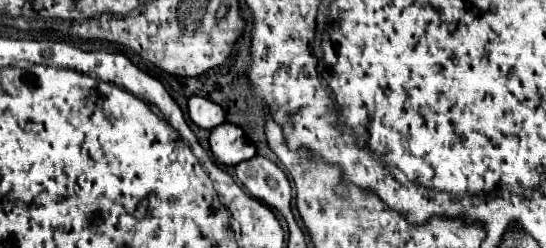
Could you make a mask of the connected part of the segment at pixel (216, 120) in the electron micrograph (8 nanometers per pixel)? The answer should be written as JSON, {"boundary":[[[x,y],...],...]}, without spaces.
{"boundary":[[[192,96],[188,100],[188,116],[198,128],[204,128],[204,130],[212,130],[226,122],[224,110],[218,104],[214,104],[202,96]]]}

